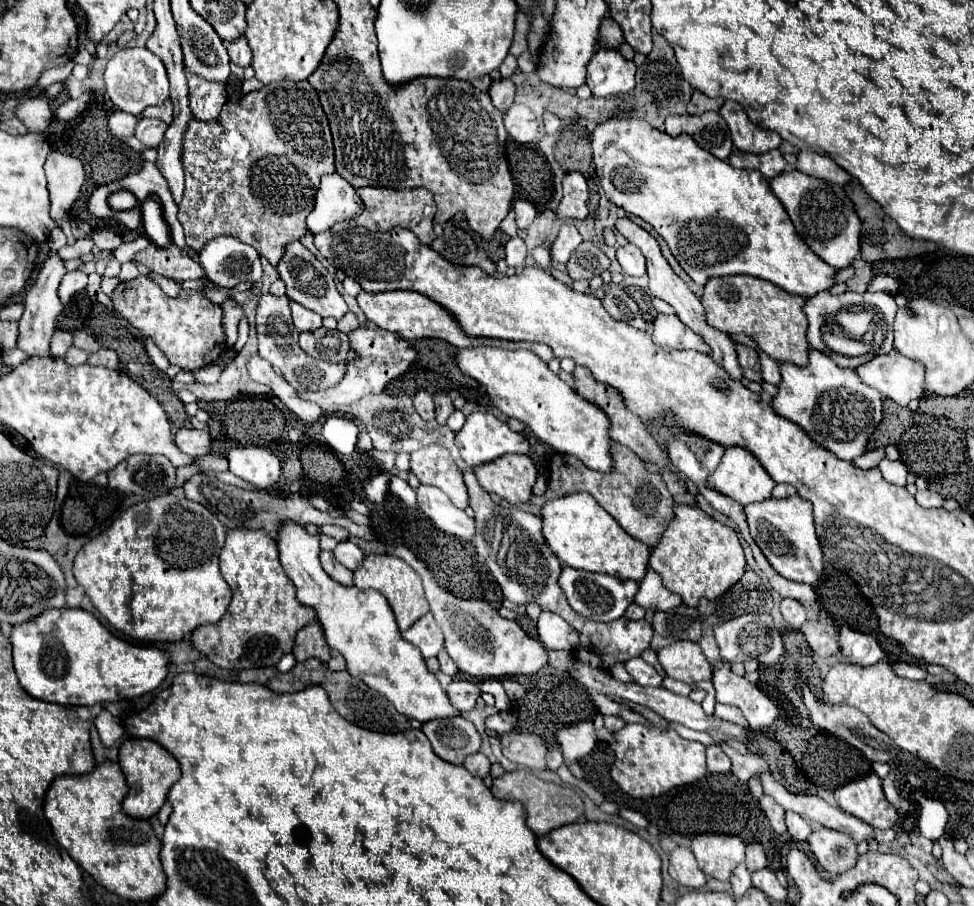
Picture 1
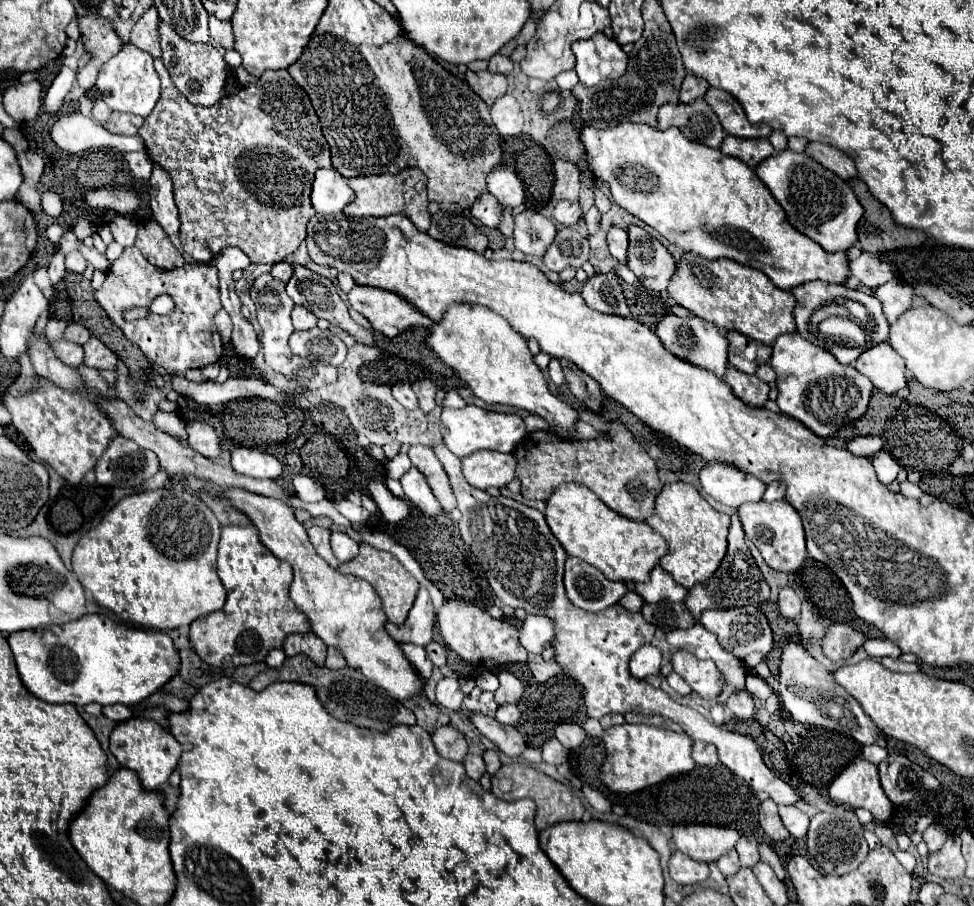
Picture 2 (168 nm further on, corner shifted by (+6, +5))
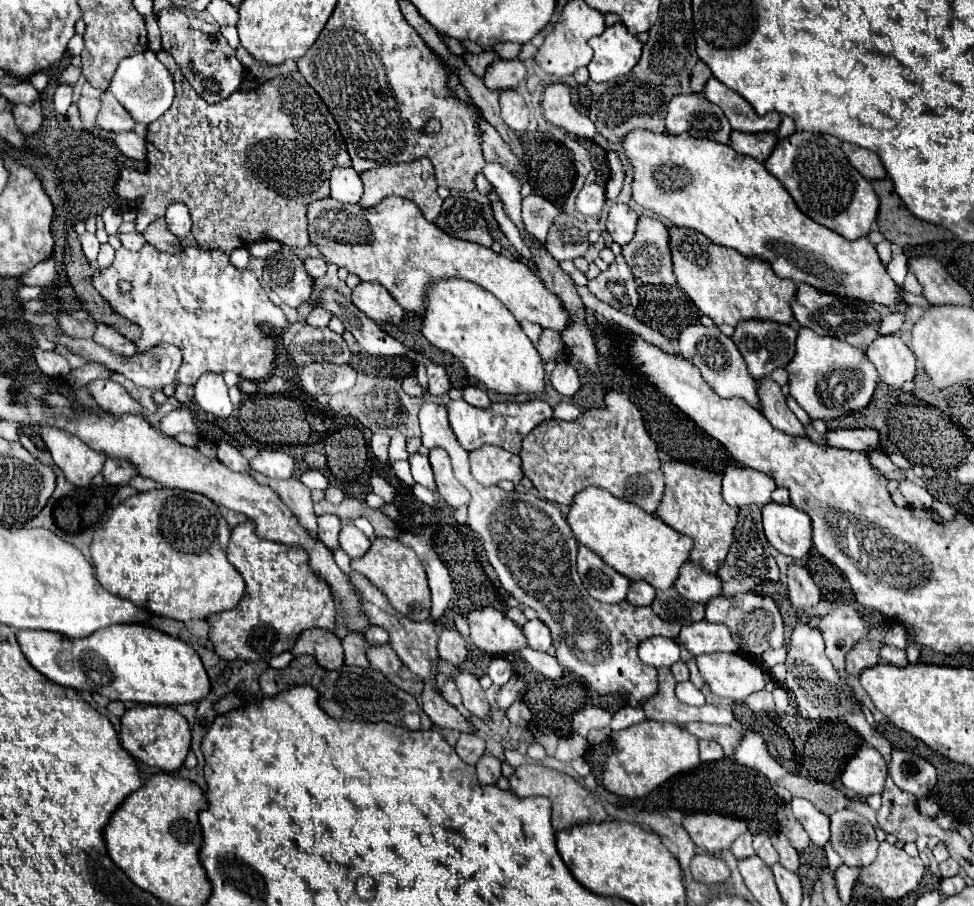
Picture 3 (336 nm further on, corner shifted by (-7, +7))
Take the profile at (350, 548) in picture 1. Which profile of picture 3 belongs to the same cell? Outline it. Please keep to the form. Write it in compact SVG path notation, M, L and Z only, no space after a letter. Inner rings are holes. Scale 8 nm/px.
M346 524L340 530L340 548L350 558L358 558L358 556L364 556L364 552L370 548L370 540L354 524Z

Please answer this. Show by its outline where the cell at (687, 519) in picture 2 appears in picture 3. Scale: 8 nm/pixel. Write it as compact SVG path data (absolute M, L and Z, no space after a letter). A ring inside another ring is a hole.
M662 462L662 472L666 478L666 488L654 516L672 526L674 530L692 536L694 548L690 560L704 566L708 572L716 574L732 544L732 532L736 526L738 508L728 506L724 502L720 494L722 478L710 470L696 468L684 462Z

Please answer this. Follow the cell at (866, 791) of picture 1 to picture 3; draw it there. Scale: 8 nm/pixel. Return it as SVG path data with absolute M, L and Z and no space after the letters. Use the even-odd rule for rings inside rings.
M862 744L858 752L850 758L850 762L844 766L840 780L844 788L852 790L856 796L866 798L884 790L886 774L886 762L882 754L876 748Z

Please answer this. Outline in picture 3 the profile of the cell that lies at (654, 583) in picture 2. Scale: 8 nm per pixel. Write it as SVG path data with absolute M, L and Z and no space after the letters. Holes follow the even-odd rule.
M686 562L682 566L680 578L676 580L676 590L692 600L706 604L710 598L722 594L722 580L716 574L708 574L702 566L694 566L694 562Z

